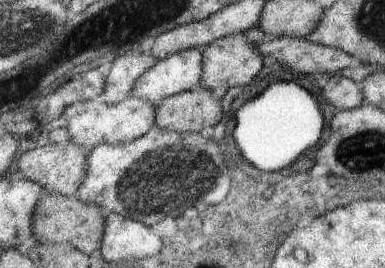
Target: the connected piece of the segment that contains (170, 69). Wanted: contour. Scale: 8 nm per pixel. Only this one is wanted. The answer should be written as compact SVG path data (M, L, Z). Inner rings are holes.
M193 48L158 61L136 82L130 96L158 106L166 97L196 90L203 73L203 48Z

